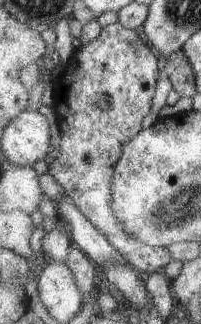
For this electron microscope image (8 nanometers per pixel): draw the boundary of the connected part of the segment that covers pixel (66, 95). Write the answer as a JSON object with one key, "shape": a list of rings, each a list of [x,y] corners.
{"shape":[[[122,22],[103,27],[102,35],[92,43],[83,44],[76,52],[71,62],[65,66],[64,73],[54,85],[55,105],[62,142],[52,156],[50,173],[77,206],[96,224],[105,236],[129,259],[132,265],[146,273],[164,271],[172,261],[176,260],[170,248],[154,247],[131,236],[114,209],[112,197],[112,181],[114,171],[124,155],[125,145],[144,130],[144,119],[150,115],[154,97],[160,81],[160,59],[146,45],[140,33],[128,29]]]}

